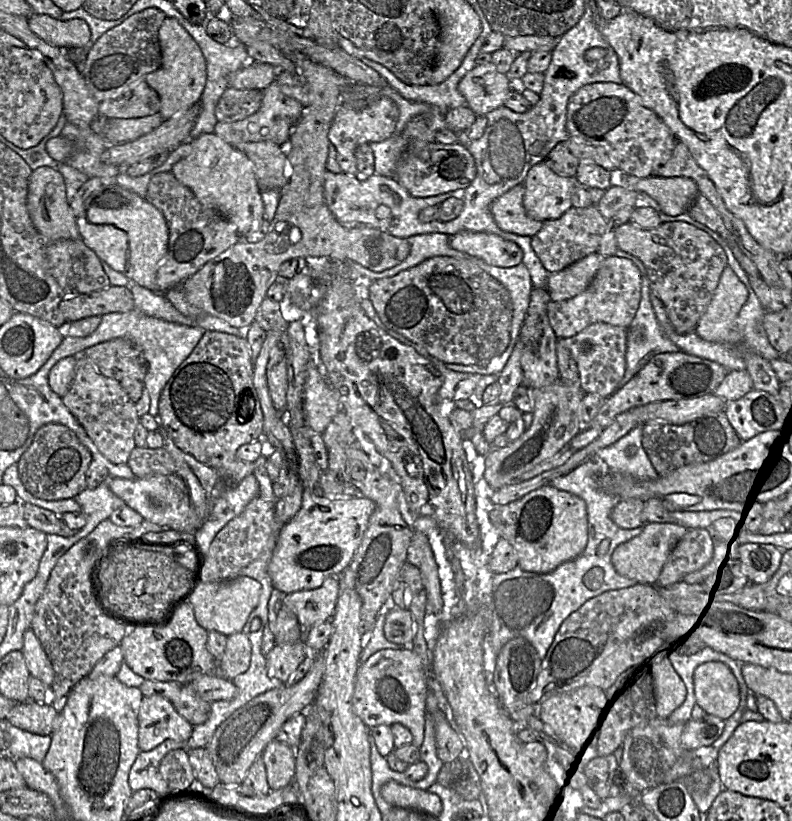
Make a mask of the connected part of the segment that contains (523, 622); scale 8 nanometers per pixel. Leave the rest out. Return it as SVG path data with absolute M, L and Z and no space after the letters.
M589 458L570 473L553 479L551 485L585 501L588 513L587 546L578 557L562 563L549 573L529 572L517 565L509 572L493 576L490 593L490 642L497 654L508 641L523 637L535 647L539 657L543 659L562 623L585 602L603 592L636 584L634 579L622 576L616 571L612 563L612 554L620 544L639 535L643 525L624 529L614 523L612 511L619 497L601 479L598 466L593 463L593 459Z

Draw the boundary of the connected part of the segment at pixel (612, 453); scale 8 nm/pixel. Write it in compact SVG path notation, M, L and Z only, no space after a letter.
M638 425L615 443L600 448L599 456L611 470L636 480L651 481L659 477L642 445L643 429Z

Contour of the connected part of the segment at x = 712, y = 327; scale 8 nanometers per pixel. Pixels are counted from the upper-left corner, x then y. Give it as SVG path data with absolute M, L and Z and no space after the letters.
M726 265L718 287L695 329L698 336L708 342L739 343L741 334L738 332L737 316L747 297L746 286Z

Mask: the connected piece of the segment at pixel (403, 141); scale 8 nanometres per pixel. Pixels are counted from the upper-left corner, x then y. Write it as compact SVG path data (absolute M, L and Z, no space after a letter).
M392 134L388 139L381 142L372 142L375 161L375 174L385 177L394 177L397 164L407 151L410 139L405 136Z

